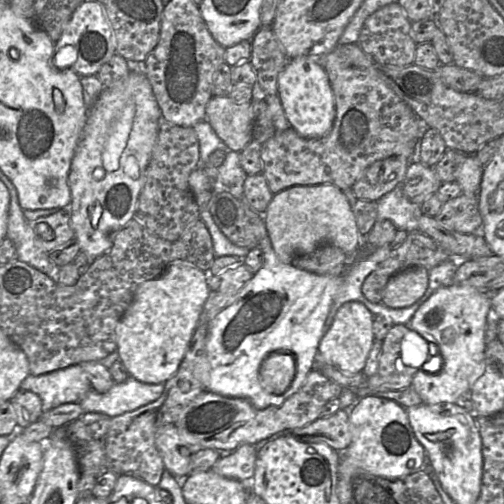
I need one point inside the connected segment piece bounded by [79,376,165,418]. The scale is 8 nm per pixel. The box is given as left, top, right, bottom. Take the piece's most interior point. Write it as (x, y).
(124, 397)

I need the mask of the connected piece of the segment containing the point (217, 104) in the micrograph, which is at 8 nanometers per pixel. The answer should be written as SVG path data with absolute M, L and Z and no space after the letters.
M213 96L206 107L206 119L230 151L241 152L253 140L252 102L238 102L227 96Z

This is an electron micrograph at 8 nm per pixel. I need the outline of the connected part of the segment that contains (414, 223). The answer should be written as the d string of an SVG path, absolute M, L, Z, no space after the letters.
M398 185L376 202L378 222L390 220L397 230L408 233L419 231L418 219L422 215L420 205L411 202L404 195L402 185Z

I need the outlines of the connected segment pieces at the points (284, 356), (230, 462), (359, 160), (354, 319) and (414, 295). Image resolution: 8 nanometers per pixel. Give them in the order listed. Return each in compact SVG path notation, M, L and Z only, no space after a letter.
M272 353L263 361L260 367L260 383L266 391L280 395L292 383L295 369L295 359L291 353Z
M243 444L232 452L222 454L210 470L220 476L249 485L255 472L257 447Z
M327 53L324 69L335 98L335 120L330 133L319 139L307 139L299 135L293 128L276 133L262 144L262 174L269 189L277 194L292 186L333 184L342 191L351 189L364 171L375 161L391 156L417 158L420 141L427 127L382 79L375 69L357 69L340 64L340 58Z
M351 301L338 310L334 322L322 337L318 351L323 361L344 374L363 371L369 352L376 341L373 333L375 315L362 303Z
M409 268L394 275L387 283L382 303L393 309L407 308L425 294L429 273L425 268Z

